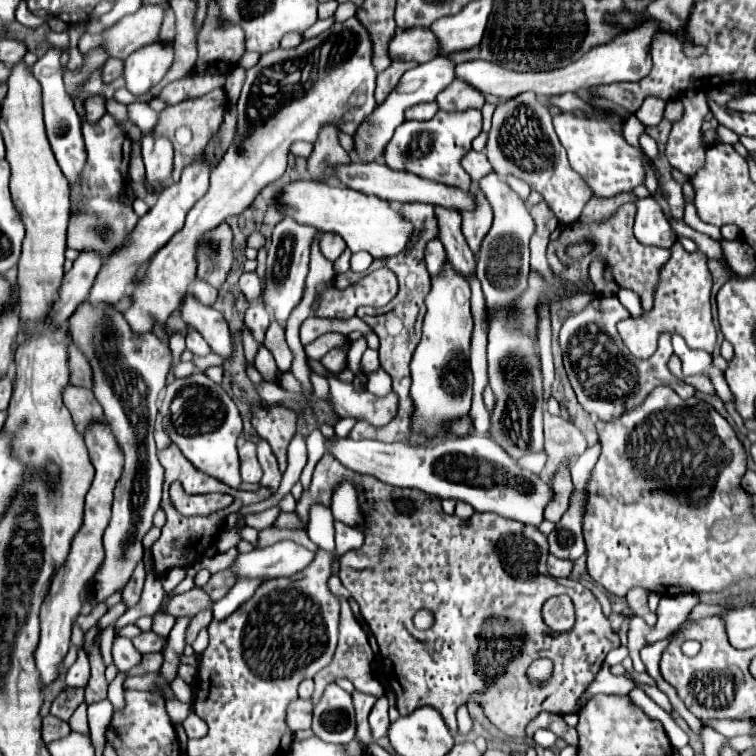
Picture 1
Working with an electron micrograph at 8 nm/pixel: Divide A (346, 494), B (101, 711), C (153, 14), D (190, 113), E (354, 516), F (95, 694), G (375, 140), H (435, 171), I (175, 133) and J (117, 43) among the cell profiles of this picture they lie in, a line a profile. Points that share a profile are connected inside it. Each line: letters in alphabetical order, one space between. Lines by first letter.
A E
B
C J
D I
F
G
H

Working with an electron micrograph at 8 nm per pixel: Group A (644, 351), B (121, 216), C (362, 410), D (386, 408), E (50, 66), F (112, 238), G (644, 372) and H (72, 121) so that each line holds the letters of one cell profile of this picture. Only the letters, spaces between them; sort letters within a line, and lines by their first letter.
A
B F
C D
E H
G

